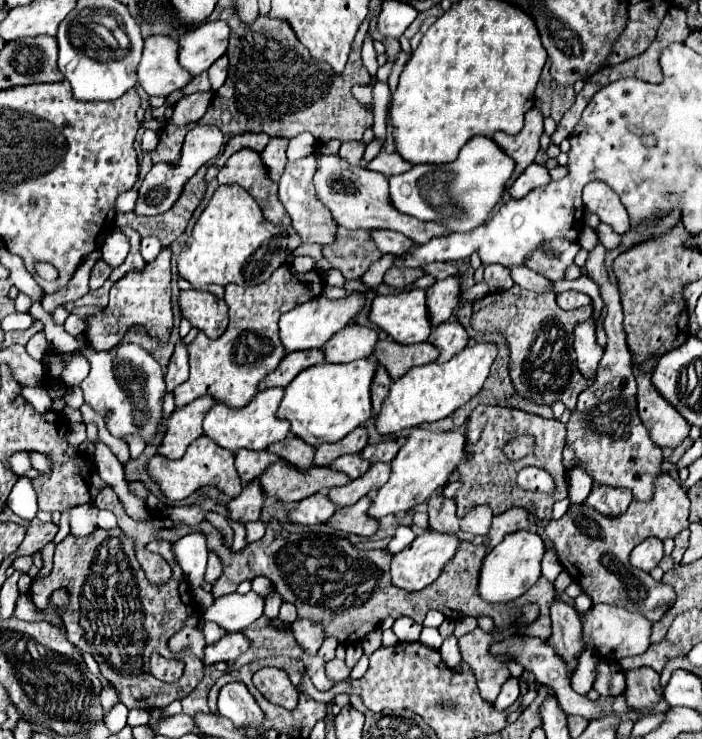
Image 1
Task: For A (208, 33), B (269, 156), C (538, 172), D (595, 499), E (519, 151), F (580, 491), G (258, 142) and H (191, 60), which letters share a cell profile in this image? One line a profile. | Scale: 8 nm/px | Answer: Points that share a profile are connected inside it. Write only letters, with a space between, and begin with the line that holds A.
A H
B
C
D
E
F
G

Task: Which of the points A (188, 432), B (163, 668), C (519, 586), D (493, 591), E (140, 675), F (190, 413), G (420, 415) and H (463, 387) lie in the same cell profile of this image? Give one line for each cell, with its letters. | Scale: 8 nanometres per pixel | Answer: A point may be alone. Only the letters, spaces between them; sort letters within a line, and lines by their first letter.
A F
B
C D
E
G H

